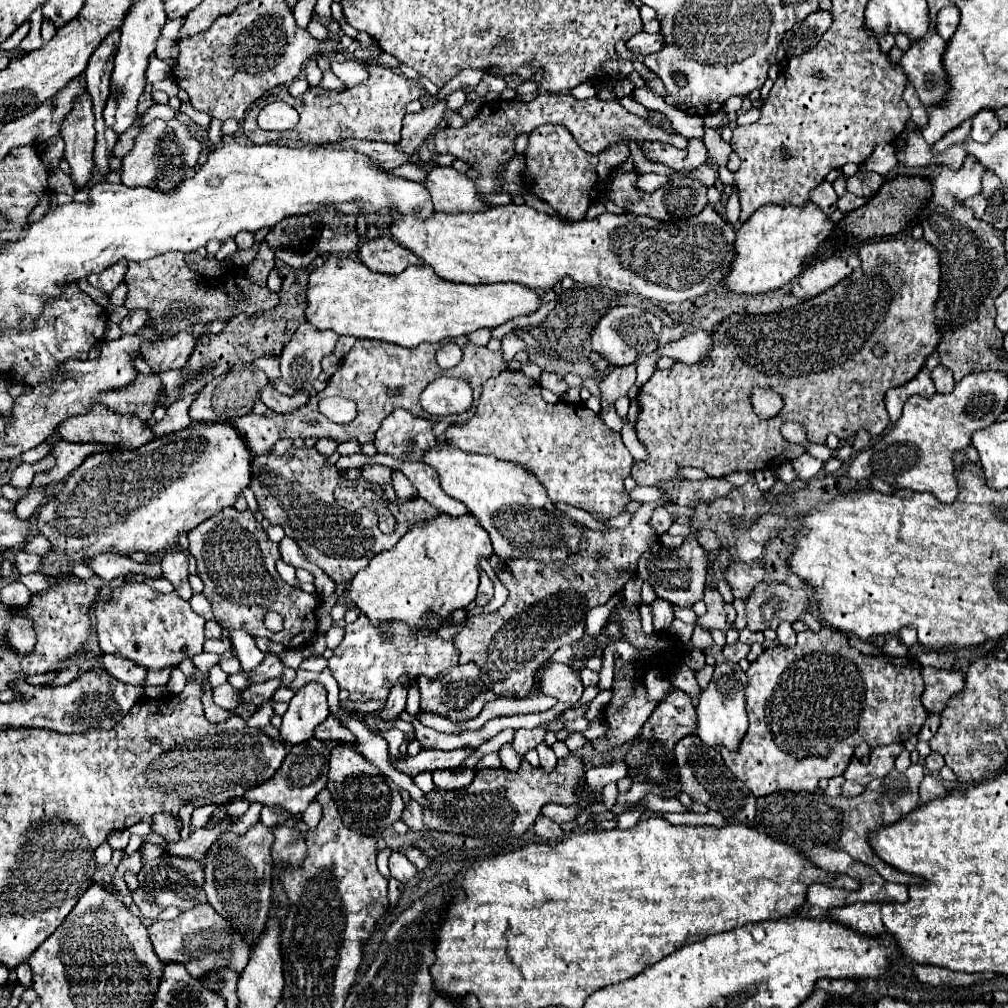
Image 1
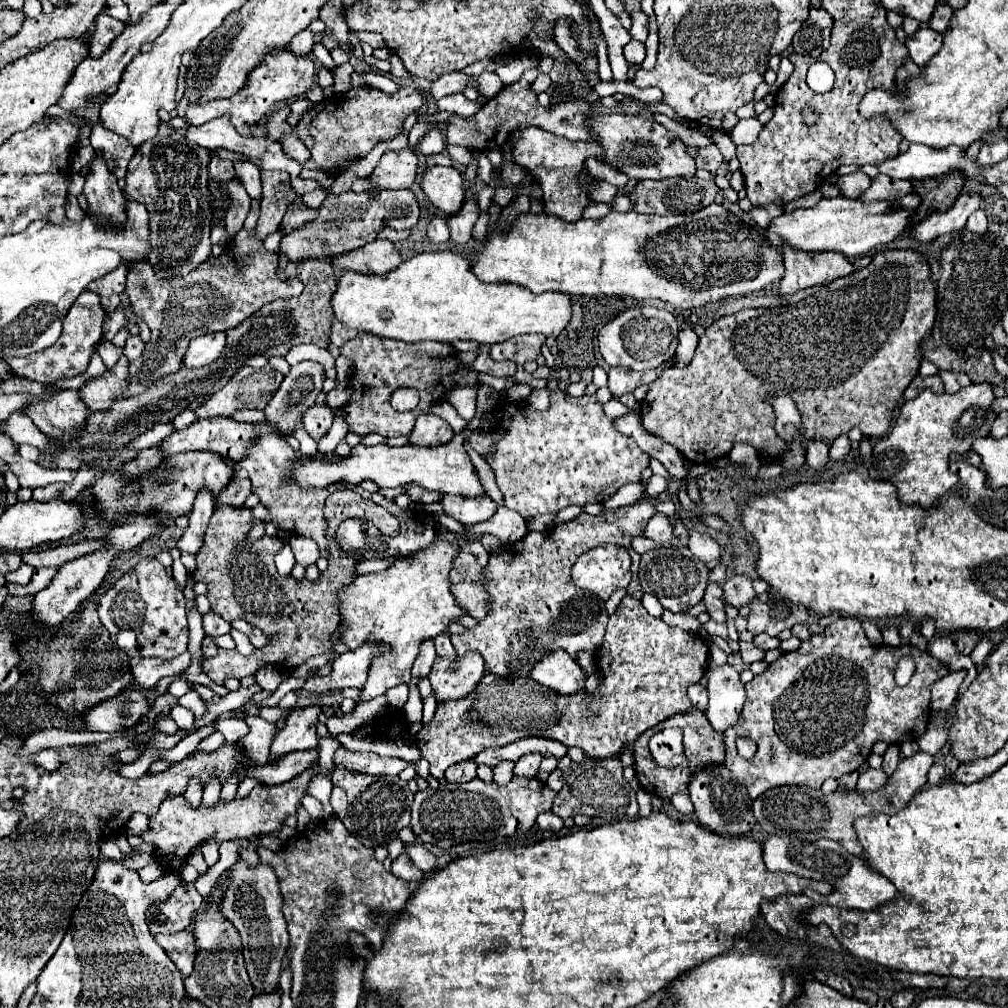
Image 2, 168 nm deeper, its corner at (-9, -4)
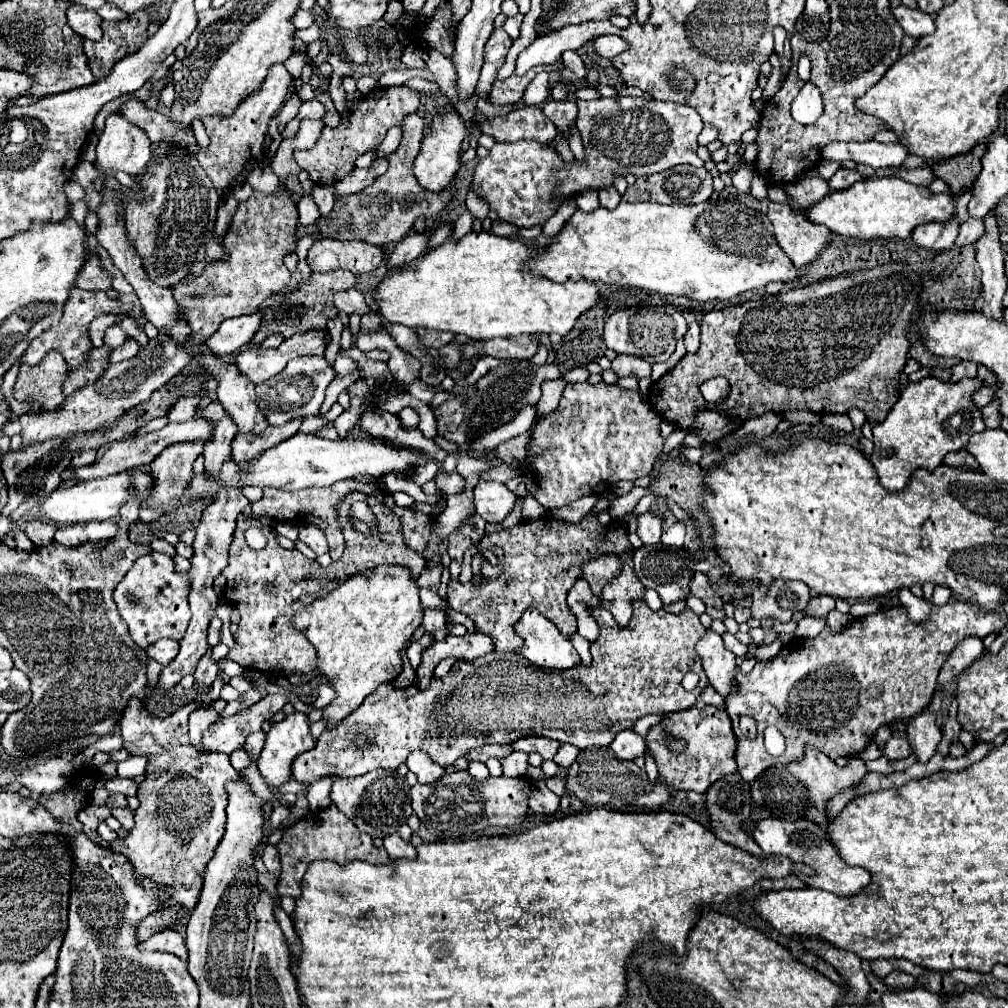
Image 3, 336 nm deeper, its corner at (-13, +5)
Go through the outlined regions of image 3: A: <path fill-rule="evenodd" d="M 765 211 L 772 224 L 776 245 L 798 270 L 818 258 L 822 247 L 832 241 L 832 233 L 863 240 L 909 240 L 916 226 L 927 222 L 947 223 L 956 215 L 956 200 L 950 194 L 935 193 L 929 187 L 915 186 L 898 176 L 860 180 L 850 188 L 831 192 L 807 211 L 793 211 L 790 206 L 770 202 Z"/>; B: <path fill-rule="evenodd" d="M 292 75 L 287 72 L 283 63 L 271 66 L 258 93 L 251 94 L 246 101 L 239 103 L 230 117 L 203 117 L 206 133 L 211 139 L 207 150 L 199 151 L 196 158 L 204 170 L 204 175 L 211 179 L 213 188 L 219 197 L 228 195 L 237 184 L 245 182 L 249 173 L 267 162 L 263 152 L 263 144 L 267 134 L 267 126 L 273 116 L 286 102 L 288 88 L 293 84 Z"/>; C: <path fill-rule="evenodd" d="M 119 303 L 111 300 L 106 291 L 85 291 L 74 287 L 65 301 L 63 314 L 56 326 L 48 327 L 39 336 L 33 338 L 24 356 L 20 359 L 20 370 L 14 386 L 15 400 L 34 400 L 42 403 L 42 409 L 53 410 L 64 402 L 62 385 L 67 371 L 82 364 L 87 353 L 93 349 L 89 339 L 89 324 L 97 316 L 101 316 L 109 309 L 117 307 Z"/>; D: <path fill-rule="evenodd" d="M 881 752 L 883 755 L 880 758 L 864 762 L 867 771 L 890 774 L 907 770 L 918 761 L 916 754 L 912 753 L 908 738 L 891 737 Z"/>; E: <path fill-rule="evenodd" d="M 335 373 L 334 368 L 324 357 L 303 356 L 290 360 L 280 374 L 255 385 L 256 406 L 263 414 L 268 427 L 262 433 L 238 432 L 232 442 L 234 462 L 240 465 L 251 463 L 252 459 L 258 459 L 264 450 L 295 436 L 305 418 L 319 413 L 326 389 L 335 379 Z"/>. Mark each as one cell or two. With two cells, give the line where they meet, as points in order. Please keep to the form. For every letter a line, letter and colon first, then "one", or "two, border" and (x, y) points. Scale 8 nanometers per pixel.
A: two, border (806, 211), (806, 215), (814, 223), (823, 224), (831, 233)
B: one
C: two, border (21, 363), (33, 364), (38, 362), (51, 349), (54, 349), (64, 359), (69, 368)
D: two, border (912, 753), (898, 759), (882, 756)
E: two, border (304, 418), (298, 416), (285, 421), (281, 425), (268, 425)

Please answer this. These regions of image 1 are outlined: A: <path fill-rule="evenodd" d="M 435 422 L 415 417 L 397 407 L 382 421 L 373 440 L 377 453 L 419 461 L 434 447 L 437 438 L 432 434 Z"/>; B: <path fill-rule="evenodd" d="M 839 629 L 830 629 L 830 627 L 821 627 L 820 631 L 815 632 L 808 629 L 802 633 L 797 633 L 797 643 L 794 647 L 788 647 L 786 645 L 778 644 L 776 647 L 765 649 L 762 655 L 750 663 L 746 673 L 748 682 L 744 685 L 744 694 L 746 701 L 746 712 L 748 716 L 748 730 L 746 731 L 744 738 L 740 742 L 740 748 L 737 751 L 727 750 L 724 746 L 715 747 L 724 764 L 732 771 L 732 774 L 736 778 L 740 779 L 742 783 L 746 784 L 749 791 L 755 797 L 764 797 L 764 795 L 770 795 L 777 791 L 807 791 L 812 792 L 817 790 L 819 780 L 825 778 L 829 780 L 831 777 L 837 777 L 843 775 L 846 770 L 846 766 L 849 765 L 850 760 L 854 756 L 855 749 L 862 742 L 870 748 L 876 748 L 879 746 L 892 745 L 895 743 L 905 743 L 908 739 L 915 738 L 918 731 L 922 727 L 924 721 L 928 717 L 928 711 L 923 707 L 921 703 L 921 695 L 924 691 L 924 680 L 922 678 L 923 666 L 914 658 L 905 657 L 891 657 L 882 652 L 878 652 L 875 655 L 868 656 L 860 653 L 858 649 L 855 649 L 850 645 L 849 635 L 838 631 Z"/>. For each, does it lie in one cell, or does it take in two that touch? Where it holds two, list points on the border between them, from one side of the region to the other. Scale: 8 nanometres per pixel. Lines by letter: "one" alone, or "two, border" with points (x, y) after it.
A: one
B: one

